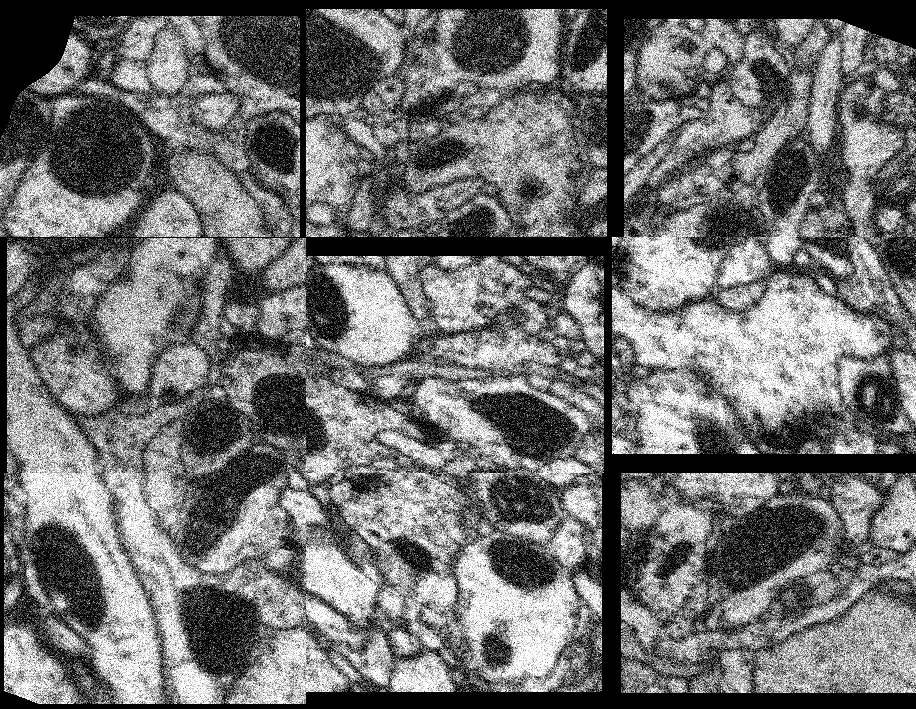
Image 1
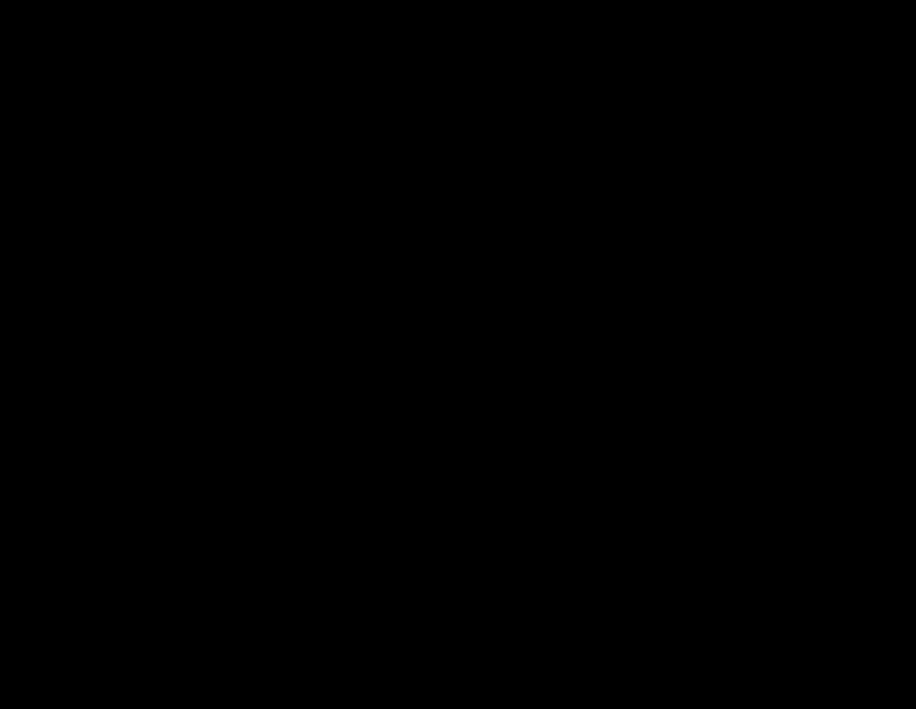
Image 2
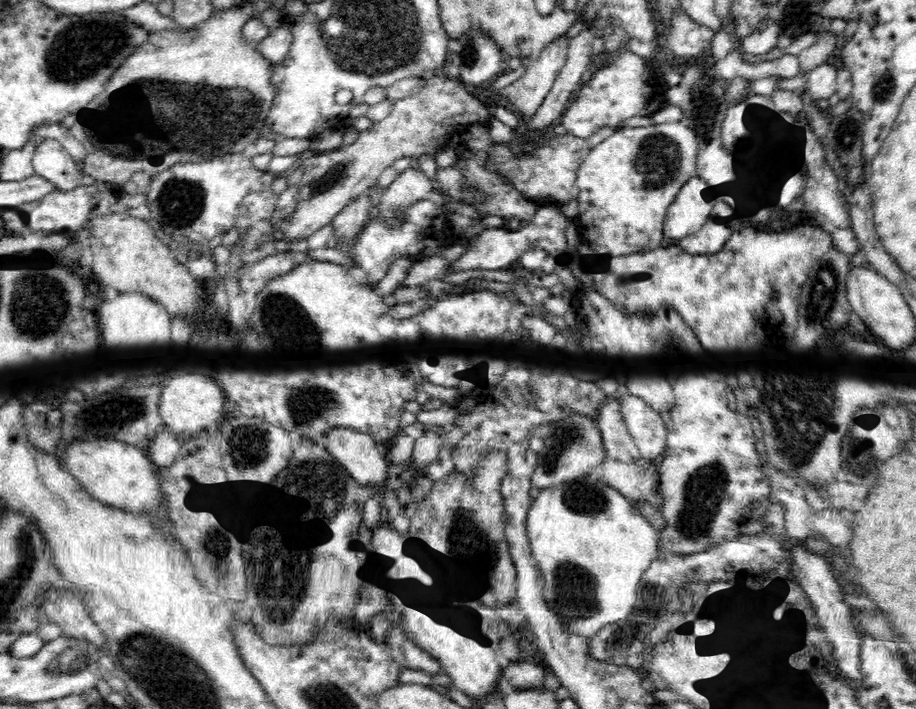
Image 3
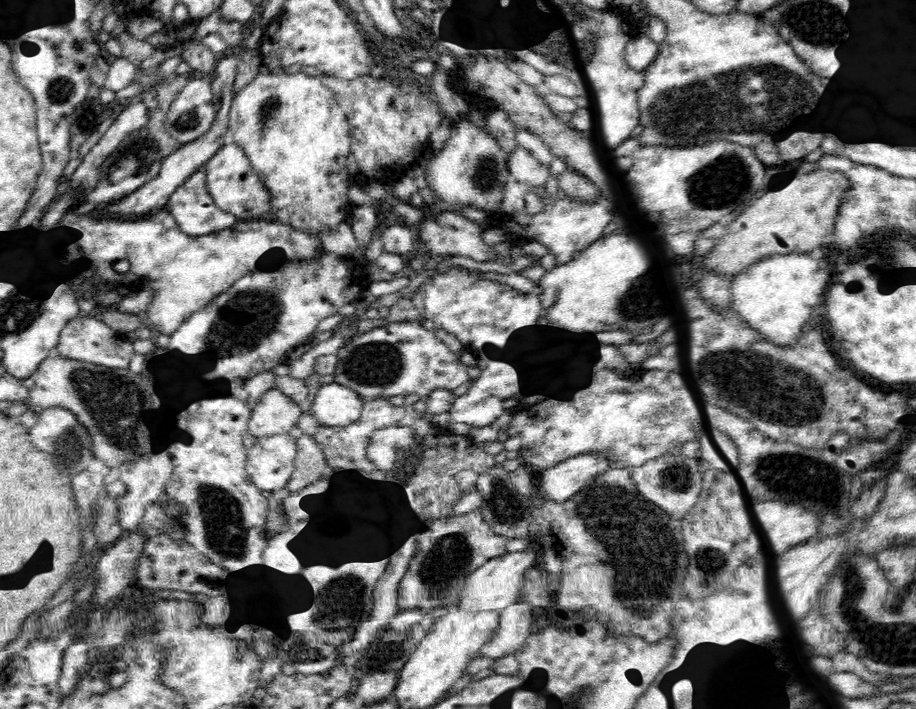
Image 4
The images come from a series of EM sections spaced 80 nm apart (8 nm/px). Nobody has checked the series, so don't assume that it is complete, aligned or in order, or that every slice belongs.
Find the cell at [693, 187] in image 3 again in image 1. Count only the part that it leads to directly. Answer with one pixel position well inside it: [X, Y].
[748, 261]

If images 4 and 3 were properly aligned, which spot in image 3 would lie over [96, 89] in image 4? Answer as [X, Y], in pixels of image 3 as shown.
[845, 90]

